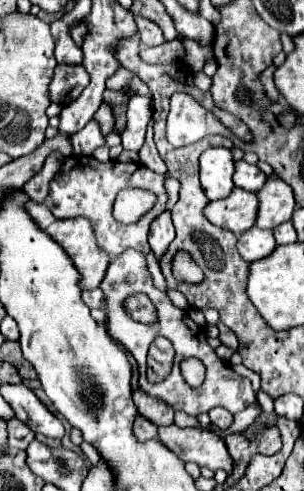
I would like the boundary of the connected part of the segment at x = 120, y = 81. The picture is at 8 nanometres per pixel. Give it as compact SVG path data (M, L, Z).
M121 67L107 79L107 89L123 89L123 87L127 87L127 83L131 79L133 79L133 73Z

